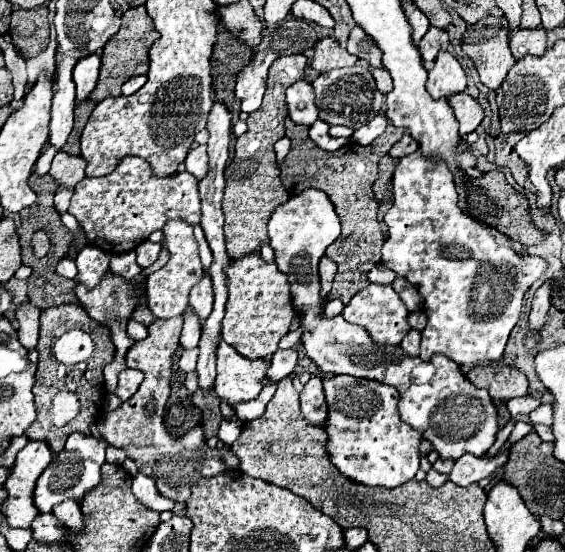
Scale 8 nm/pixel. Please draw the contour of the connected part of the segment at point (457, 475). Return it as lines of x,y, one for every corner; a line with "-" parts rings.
504,446
496,456
472,456
472,454
466,454
462,458
458,458
454,462
454,468
450,472
450,480
456,484
456,486
468,486
468,484
474,484
482,478
486,478
492,470
496,470
500,464
504,464
508,460
508,454
510,454
510,446

